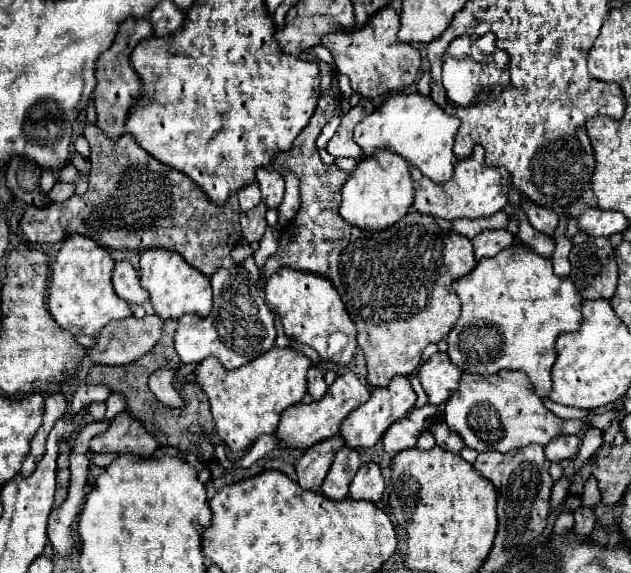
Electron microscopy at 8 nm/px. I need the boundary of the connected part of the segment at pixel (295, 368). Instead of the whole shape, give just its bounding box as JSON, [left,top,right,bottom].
[196,346,310,450]

